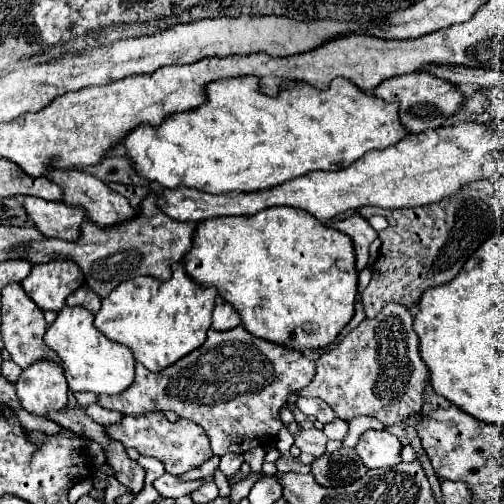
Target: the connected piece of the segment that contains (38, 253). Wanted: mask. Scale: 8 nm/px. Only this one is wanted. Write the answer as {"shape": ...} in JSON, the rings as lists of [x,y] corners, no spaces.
{"shape":[[[162,188],[152,190],[142,200],[138,214],[128,222],[120,222],[114,226],[98,226],[96,222],[86,220],[82,224],[82,236],[76,242],[64,242],[64,240],[34,242],[26,260],[30,260],[32,264],[42,264],[42,262],[50,262],[54,256],[72,258],[84,272],[86,284],[94,292],[98,292],[100,298],[108,296],[120,282],[136,276],[154,276],[158,280],[170,280],[172,264],[180,262],[192,248],[196,224],[168,218],[158,208],[160,196],[162,196]]]}

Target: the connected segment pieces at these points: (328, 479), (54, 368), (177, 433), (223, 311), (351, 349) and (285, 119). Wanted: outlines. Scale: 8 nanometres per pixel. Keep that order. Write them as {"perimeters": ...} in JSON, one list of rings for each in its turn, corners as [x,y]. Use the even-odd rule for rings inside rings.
{"perimeters":[[[[340,448],[332,454],[316,458],[312,464],[312,476],[320,486],[338,488],[360,480],[368,468],[362,464],[354,448]]],[[[40,360],[28,366],[16,382],[16,394],[24,410],[46,416],[50,410],[64,410],[68,404],[68,384],[62,366]]],[[[150,412],[144,416],[124,416],[122,422],[106,426],[106,432],[110,434],[110,438],[120,440],[126,448],[128,446],[136,448],[142,456],[158,458],[160,462],[164,462],[166,472],[178,474],[178,476],[200,466],[202,462],[206,462],[212,456],[210,440],[208,440],[206,432],[202,430],[202,426],[198,426],[192,420],[184,420],[184,418],[170,422],[162,412]]],[[[216,296],[216,308],[214,308],[214,318],[212,318],[212,328],[214,330],[232,330],[240,324],[240,314],[222,298]]],[[[392,302],[380,310],[376,318],[362,320],[348,336],[342,338],[332,350],[322,354],[316,362],[314,380],[298,392],[298,396],[318,396],[332,406],[338,418],[350,422],[358,416],[372,416],[378,418],[384,426],[394,426],[404,422],[410,414],[420,412],[424,400],[424,384],[428,380],[426,364],[418,352],[418,336],[412,328],[412,314],[408,308]]],[[[238,76],[238,78],[226,78],[226,80],[218,80],[218,82],[210,82],[206,86],[206,102],[194,110],[186,110],[186,112],[176,112],[170,114],[162,120],[162,124],[152,126],[152,124],[140,124],[134,130],[130,130],[124,138],[122,138],[122,146],[126,150],[126,158],[130,160],[132,170],[152,182],[158,182],[164,188],[196,188],[208,194],[226,194],[226,192],[254,192],[254,190],[268,190],[272,186],[278,186],[286,180],[292,180],[296,176],[314,172],[314,170],[342,170],[348,168],[350,164],[354,164],[356,160],[360,160],[366,152],[370,150],[384,150],[396,142],[400,142],[406,136],[406,128],[400,124],[398,120],[398,104],[388,104],[382,102],[380,98],[374,98],[370,92],[362,92],[358,90],[354,84],[350,84],[344,78],[334,78],[332,84],[326,90],[318,90],[314,86],[308,86],[308,82],[286,82],[282,86],[282,90],[278,92],[278,96],[268,96],[262,92],[260,88],[260,78],[254,76]]]]}

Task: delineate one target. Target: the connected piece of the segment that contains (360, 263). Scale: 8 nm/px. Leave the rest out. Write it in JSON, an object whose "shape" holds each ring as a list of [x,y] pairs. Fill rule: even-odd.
{"shape":[[[354,214],[346,220],[340,220],[334,224],[336,230],[348,234],[354,240],[354,250],[356,250],[356,268],[362,270],[368,264],[370,258],[370,244],[378,238],[378,232],[368,224],[366,218],[362,218],[360,214]]]}

